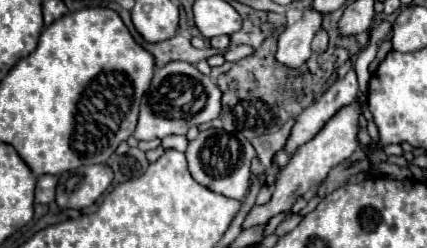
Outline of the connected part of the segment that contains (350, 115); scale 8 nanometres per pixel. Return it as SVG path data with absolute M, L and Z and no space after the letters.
M352 103L350 107L342 107L342 111L338 111L324 127L322 131L312 137L308 143L300 145L296 149L294 155L290 155L288 163L280 169L276 183L274 183L274 191L272 191L272 199L264 205L254 205L250 209L250 213L246 215L242 229L250 229L256 225L266 225L274 215L290 211L290 207L296 203L298 197L302 197L304 193L308 193L312 187L320 185L326 175L330 173L332 167L340 165L342 161L346 161L358 147L358 115L360 115L360 103Z

